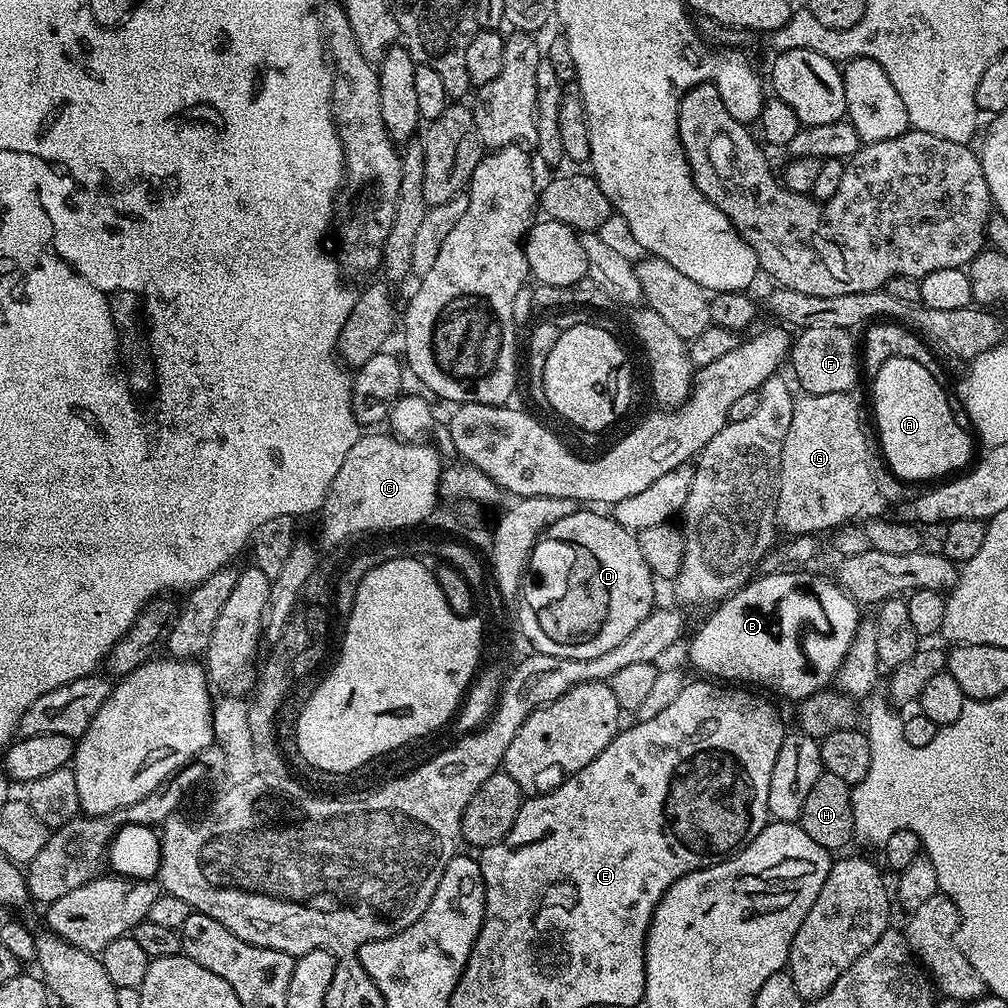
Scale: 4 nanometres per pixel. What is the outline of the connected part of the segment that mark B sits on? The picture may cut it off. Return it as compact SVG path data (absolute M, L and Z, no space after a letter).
M781 570L764 572L748 581L727 600L721 600L711 609L704 625L696 632L688 656L697 673L724 682L739 682L744 686L761 684L773 688L791 702L805 700L815 692L823 692L835 676L856 637L862 619L855 600L840 587L835 579L815 576L812 570Z

